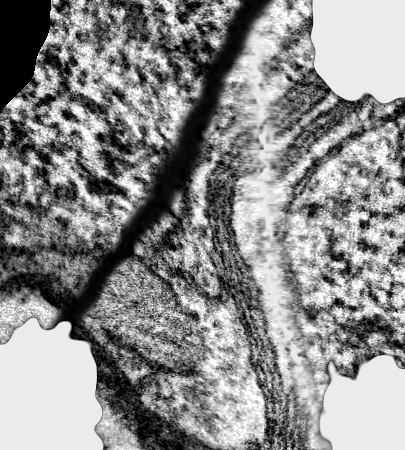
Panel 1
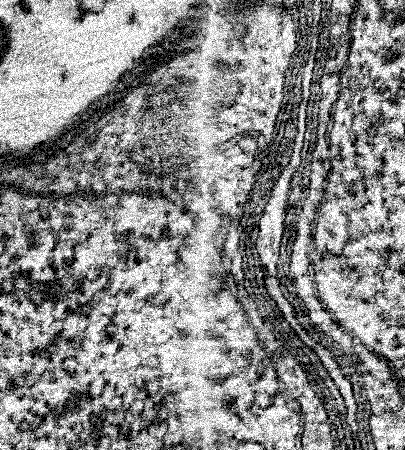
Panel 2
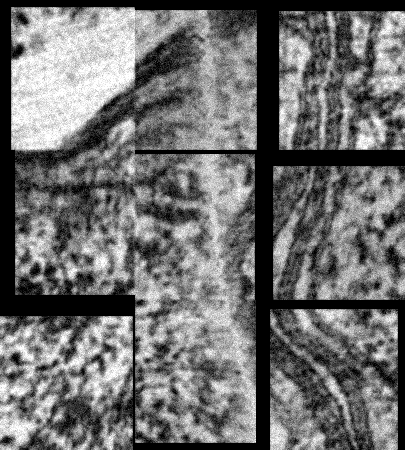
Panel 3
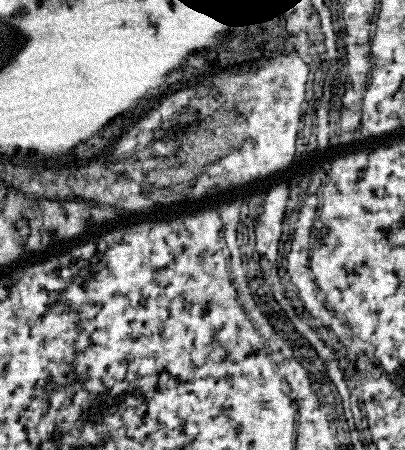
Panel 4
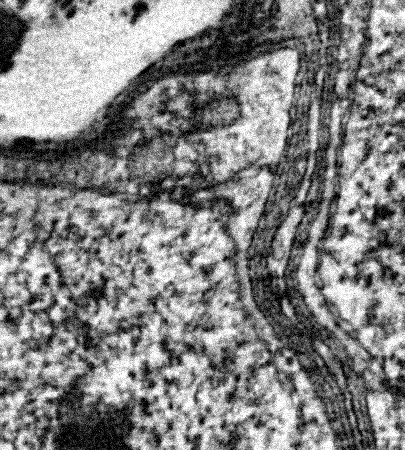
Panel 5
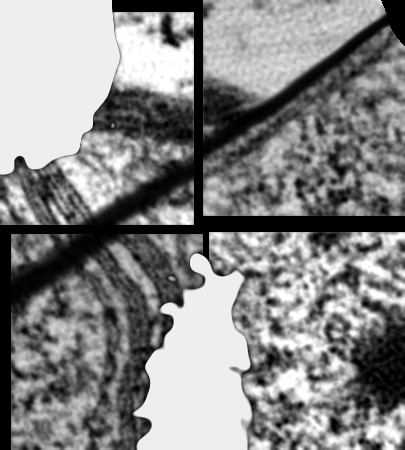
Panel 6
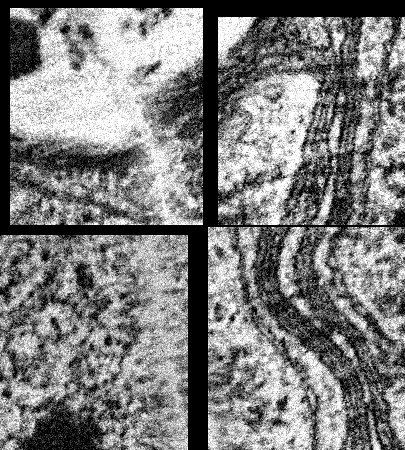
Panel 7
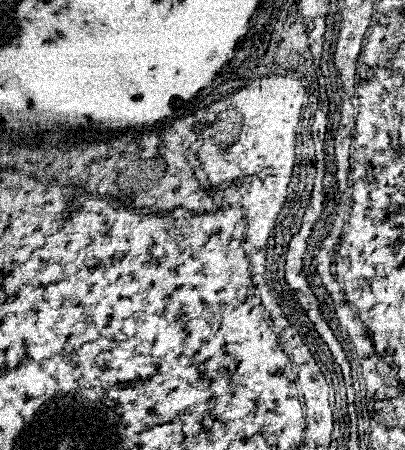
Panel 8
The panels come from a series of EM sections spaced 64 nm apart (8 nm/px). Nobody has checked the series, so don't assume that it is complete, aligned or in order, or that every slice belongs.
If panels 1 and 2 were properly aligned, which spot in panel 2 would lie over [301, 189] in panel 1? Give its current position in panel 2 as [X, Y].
[311, 273]

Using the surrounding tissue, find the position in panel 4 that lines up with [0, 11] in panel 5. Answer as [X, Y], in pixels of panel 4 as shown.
[2, 20]

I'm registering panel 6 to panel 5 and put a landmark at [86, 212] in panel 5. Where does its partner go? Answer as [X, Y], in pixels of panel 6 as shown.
[291, 141]

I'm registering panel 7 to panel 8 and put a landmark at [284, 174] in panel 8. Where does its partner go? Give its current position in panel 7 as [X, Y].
[295, 183]

